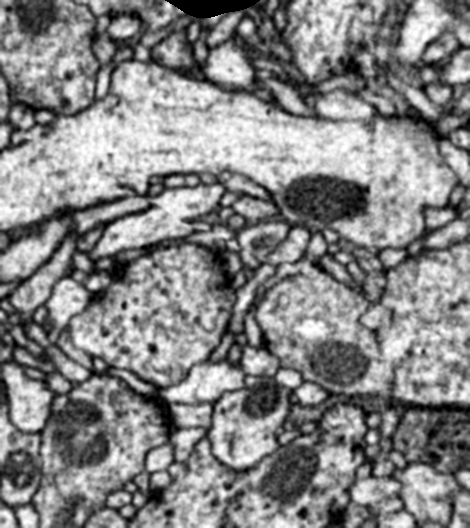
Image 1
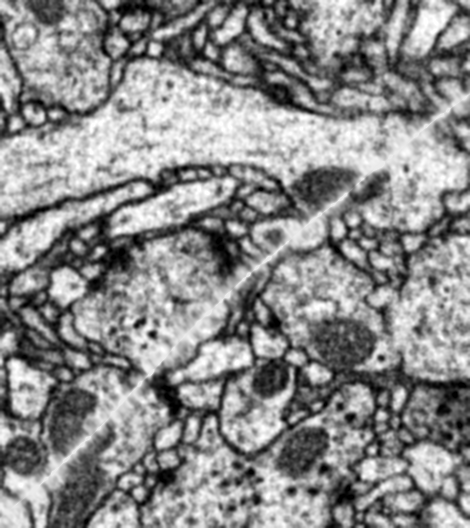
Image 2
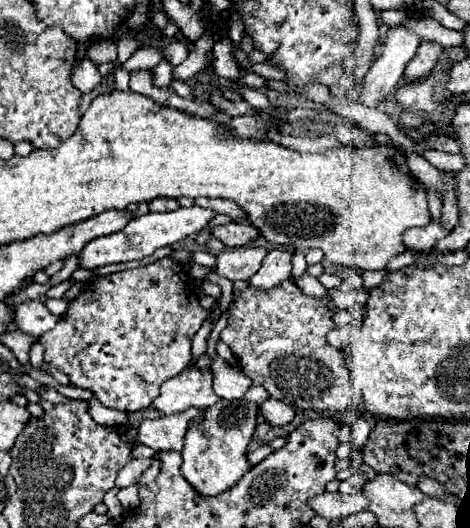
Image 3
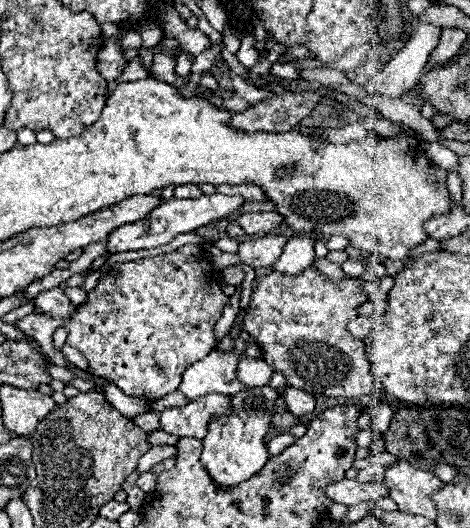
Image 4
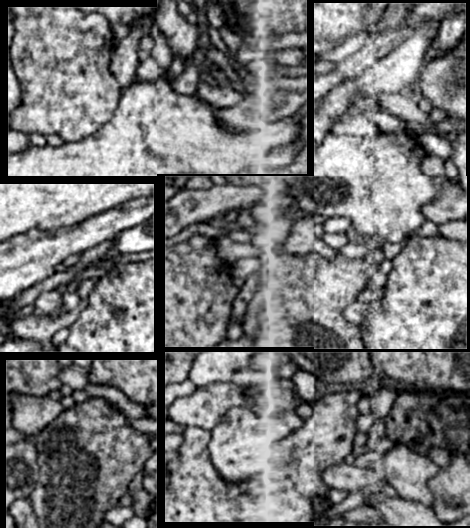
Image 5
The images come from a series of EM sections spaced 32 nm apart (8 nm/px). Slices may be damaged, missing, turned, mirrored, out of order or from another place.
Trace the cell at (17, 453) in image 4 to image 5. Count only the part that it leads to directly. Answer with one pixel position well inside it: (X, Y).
(15, 469)

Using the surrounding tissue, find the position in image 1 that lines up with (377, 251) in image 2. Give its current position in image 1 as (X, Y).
(356, 265)

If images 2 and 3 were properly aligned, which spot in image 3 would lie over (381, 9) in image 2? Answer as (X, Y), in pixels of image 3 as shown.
(348, 40)

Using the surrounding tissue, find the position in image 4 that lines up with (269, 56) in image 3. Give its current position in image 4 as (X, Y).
(293, 44)

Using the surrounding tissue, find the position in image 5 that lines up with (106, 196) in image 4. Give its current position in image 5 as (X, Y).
(106, 199)

